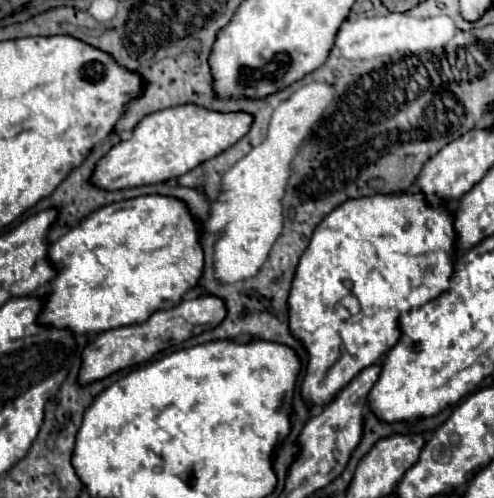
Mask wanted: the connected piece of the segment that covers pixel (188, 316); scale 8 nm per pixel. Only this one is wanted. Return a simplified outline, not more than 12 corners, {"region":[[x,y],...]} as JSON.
{"region":[[181,301],[145,323],[99,333],[79,385],[149,361],[217,327],[223,301]]}

